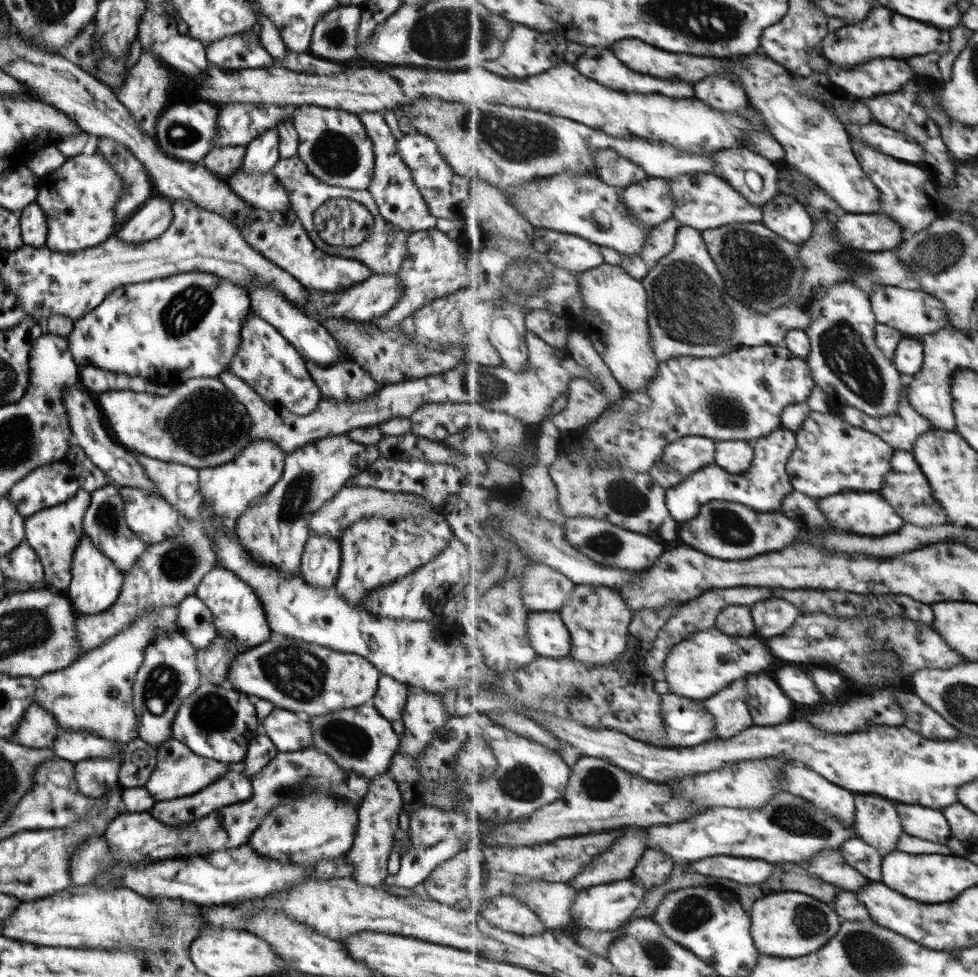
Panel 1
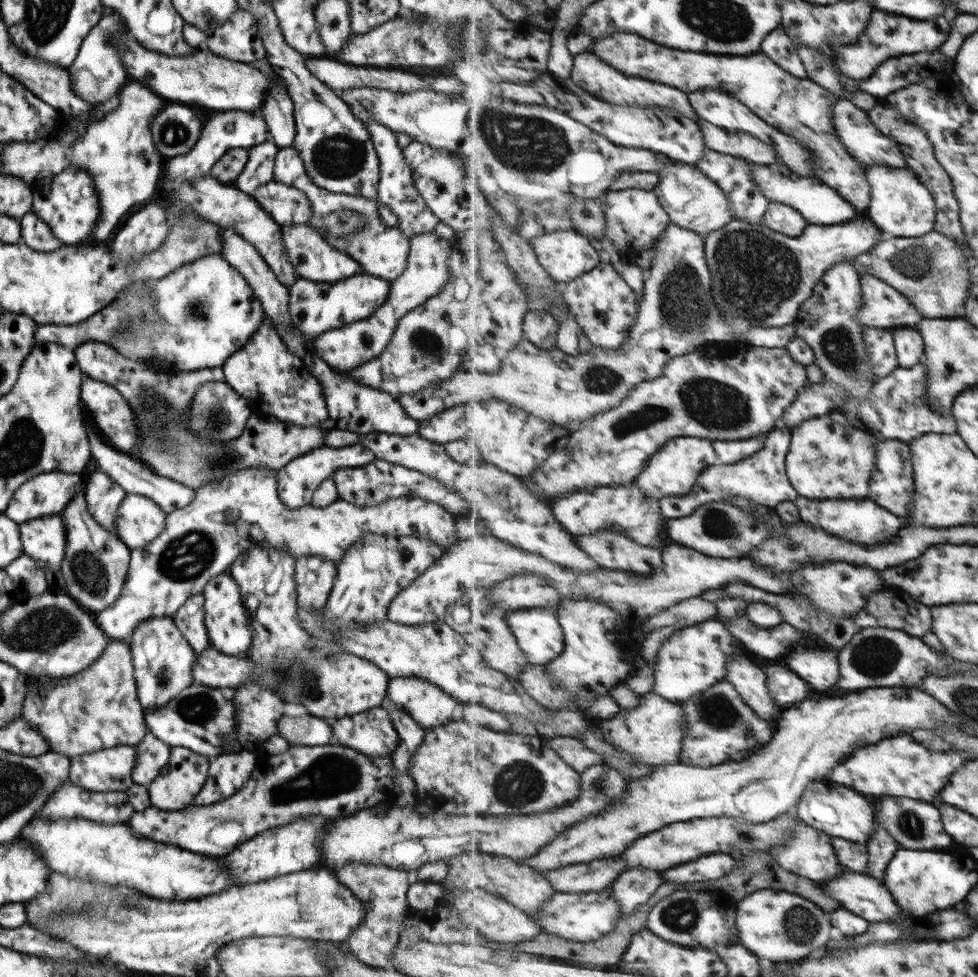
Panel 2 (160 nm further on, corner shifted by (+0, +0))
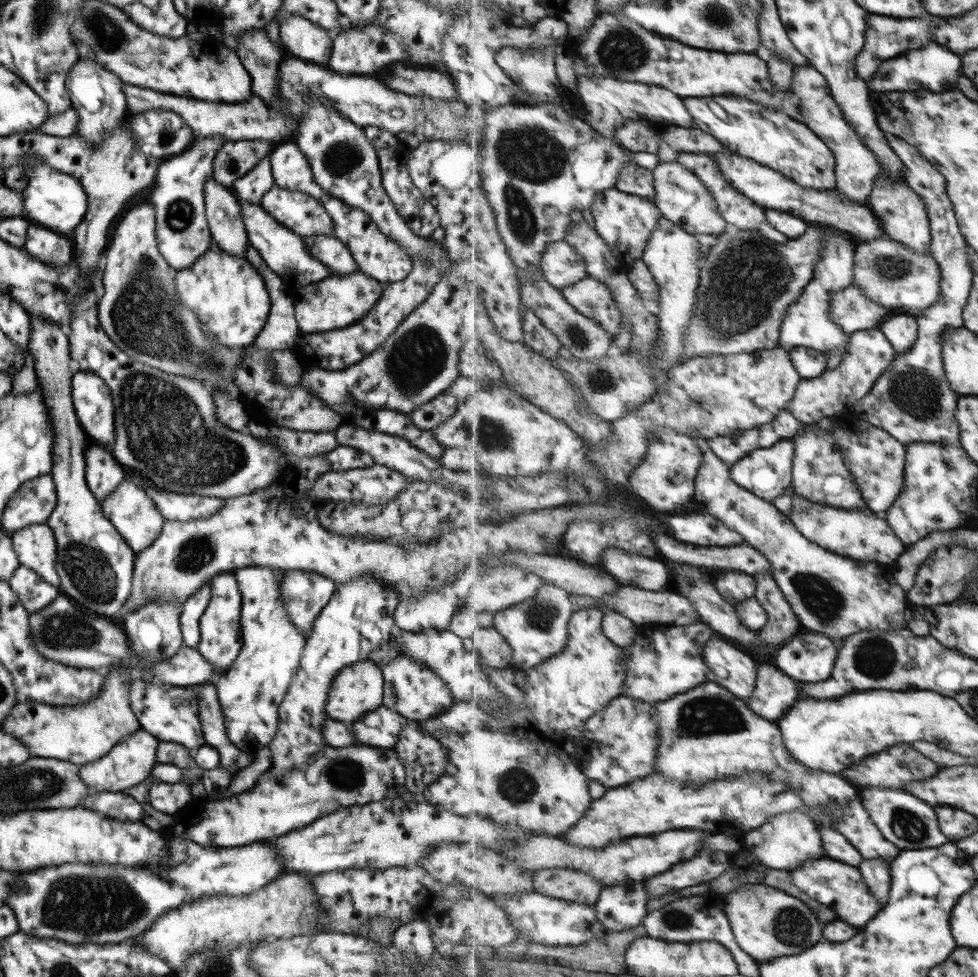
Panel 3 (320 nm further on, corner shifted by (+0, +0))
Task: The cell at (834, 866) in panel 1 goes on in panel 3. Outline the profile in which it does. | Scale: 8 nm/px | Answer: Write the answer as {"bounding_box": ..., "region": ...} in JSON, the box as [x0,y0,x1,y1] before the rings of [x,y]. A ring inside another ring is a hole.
{"bounding_box":[741,810,827,870],"region":[[[791,810],[777,814],[763,826],[747,832],[741,838],[741,842],[760,862],[779,870],[797,870],[804,862],[827,856],[819,824],[806,810]]]}

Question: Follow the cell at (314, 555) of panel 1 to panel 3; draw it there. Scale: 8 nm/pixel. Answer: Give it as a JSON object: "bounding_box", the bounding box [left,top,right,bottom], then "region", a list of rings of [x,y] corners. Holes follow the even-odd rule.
{"bounding_box":[279,570,337,636],"region":[[[287,570],[282,574],[279,590],[291,624],[308,636],[312,622],[331,598],[337,586],[324,576],[308,570]]]}

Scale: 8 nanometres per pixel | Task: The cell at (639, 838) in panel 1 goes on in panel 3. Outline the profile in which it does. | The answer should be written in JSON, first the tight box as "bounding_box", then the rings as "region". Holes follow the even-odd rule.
{"bounding_box":[534,869,604,905],"region":[[[544,869],[535,872],[534,890],[553,898],[595,905],[604,886],[589,874],[573,869]]]}

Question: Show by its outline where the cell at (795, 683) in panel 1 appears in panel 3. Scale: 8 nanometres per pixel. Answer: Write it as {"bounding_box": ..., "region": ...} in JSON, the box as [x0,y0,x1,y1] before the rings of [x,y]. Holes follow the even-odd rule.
{"bounding_box":[748,664,801,722],"region":[[[763,664],[759,670],[756,689],[748,698],[748,707],[755,714],[778,722],[799,700],[801,692],[793,678],[779,668]]]}

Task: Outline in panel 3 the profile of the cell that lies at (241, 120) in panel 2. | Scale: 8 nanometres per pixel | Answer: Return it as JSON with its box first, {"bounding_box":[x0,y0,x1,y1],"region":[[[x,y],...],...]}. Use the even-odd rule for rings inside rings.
{"bounding_box":[145,136,225,272],"region":[[[222,136],[195,138],[181,153],[159,160],[151,190],[145,201],[153,207],[155,240],[159,255],[176,272],[189,269],[211,243],[210,232],[204,215],[202,186],[212,176],[213,157],[225,142]]]}

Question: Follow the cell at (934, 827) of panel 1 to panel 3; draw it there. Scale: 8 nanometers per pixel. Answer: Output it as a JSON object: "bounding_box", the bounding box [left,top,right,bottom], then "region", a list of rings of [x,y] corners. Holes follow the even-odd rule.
{"bounding_box":[860,787,948,851],"region":[[[869,787],[860,791],[860,798],[865,804],[871,819],[880,827],[880,831],[901,851],[937,848],[947,844],[948,836],[939,828],[937,812],[932,805],[913,794],[893,788]]]}

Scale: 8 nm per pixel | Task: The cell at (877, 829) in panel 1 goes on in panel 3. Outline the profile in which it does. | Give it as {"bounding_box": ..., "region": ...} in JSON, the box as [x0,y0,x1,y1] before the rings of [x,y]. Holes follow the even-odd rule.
{"bounding_box":[859,858,893,905],"region":[[[882,858],[864,859],[859,866],[859,870],[875,898],[881,904],[887,905],[892,890],[893,878],[889,864]]]}

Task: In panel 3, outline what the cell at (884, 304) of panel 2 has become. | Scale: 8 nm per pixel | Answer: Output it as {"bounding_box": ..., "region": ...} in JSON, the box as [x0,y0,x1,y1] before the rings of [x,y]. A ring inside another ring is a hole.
{"bounding_box":[831,287,895,335],"region":[[[859,287],[847,288],[833,294],[831,298],[831,319],[849,335],[861,330],[879,329],[893,314],[895,313],[891,312],[891,308],[865,297]]]}

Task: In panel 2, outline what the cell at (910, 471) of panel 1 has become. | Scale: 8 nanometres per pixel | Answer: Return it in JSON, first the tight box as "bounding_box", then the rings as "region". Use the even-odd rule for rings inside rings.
{"bounding_box":[870,440,916,516],"region":[[[875,440],[877,446],[876,469],[872,472],[870,498],[884,506],[893,514],[903,516],[912,510],[912,500],[916,493],[916,479],[910,443],[902,440]]]}

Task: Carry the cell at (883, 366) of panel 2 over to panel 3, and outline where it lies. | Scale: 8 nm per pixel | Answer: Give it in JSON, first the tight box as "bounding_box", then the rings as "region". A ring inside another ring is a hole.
{"bounding_box":[788,329,896,425],"region":[[[880,329],[861,330],[851,335],[843,362],[834,369],[826,369],[819,377],[802,379],[796,397],[788,410],[802,423],[814,425],[822,416],[839,417],[850,409],[853,401],[866,398],[876,385],[877,379],[891,368],[896,357],[896,348]]]}

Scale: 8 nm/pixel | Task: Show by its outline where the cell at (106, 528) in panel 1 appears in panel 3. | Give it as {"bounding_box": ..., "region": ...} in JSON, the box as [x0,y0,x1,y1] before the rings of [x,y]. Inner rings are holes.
{"bounding_box":[84,439,124,502],"region":[[[90,439],[85,450],[84,479],[91,494],[100,502],[124,478],[124,468],[120,466],[108,451],[108,448],[95,440]]]}

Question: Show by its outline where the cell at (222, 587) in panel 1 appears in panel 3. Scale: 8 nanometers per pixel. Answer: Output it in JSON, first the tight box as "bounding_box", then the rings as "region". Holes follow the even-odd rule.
{"bounding_box":[196,572,241,673],"region":[[[223,572],[213,576],[208,585],[210,597],[198,620],[199,640],[196,649],[211,666],[222,673],[232,665],[241,648],[240,592],[237,588],[237,581],[231,572]]]}

